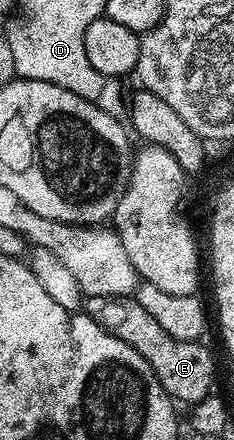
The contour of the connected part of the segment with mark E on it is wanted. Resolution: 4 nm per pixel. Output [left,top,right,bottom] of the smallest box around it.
[83,296,217,404]

